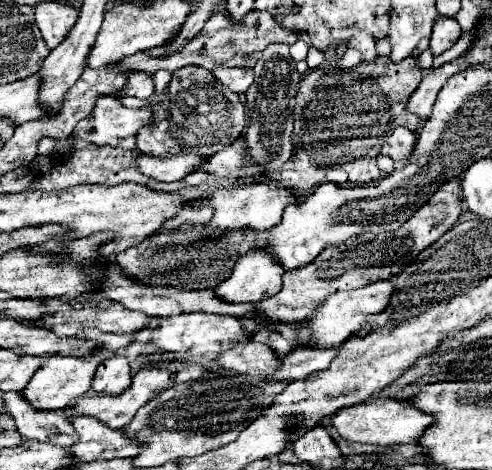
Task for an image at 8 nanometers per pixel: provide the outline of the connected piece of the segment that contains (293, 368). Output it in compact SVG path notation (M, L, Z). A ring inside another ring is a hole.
M293 348L293 352L283 358L281 370L277 370L271 378L289 382L297 378L307 378L313 372L327 370L335 356L337 350L329 348Z

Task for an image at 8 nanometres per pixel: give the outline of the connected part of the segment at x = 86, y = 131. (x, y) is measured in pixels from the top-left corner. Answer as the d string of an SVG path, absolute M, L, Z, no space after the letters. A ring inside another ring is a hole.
M101 96L95 104L93 114L77 124L73 138L83 138L83 140L97 144L97 146L115 146L115 148L133 150L137 146L135 138L137 138L139 130L143 126L151 126L153 122L155 122L155 116L153 116L151 108L133 110L133 108L125 108L117 96Z

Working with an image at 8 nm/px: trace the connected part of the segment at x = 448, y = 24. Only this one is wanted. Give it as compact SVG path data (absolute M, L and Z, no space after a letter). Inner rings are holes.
M439 16L435 26L433 26L433 34L431 34L433 56L439 56L445 50L449 50L459 40L459 36L461 36L461 26L457 24L457 20Z

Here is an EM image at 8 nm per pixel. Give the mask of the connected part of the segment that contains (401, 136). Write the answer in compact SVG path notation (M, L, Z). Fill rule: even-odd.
M395 128L393 134L385 140L383 148L381 148L381 154L393 158L395 162L397 160L407 160L409 154L413 152L413 146L415 146L415 132L407 130L407 128Z

